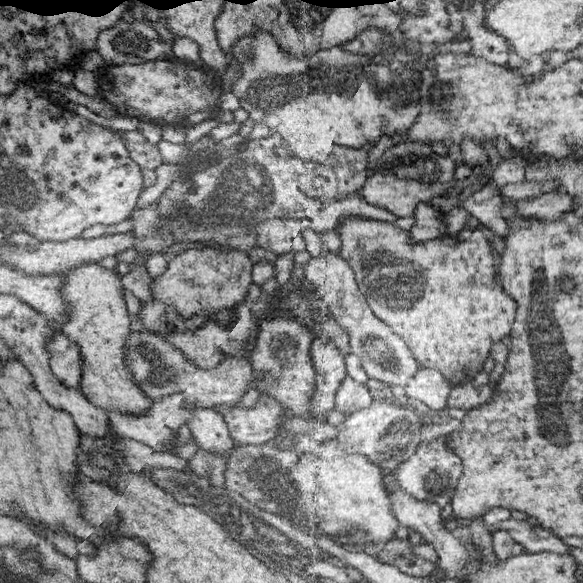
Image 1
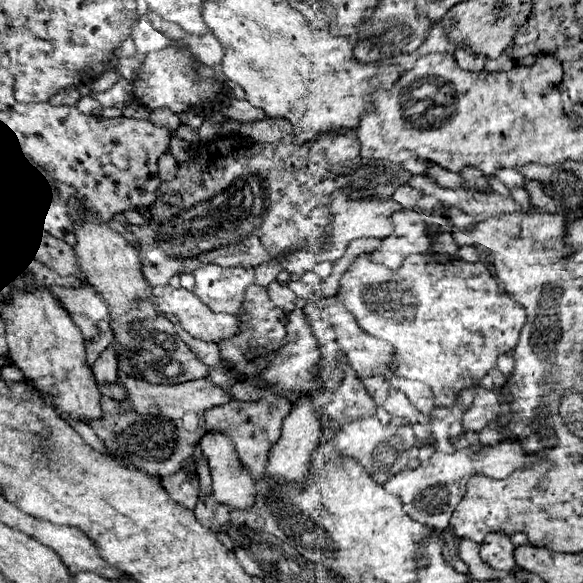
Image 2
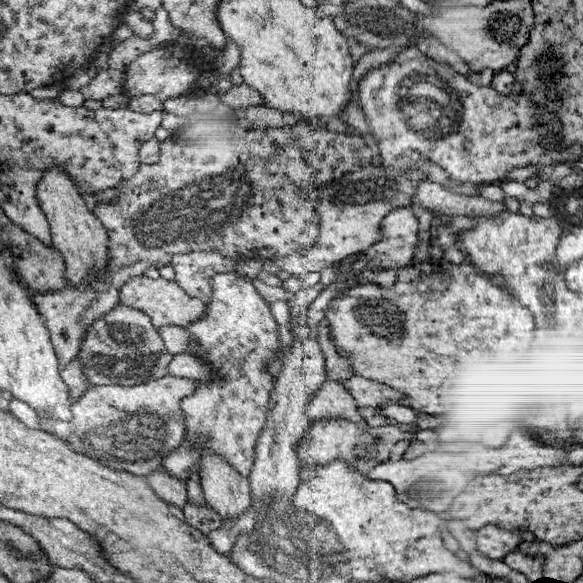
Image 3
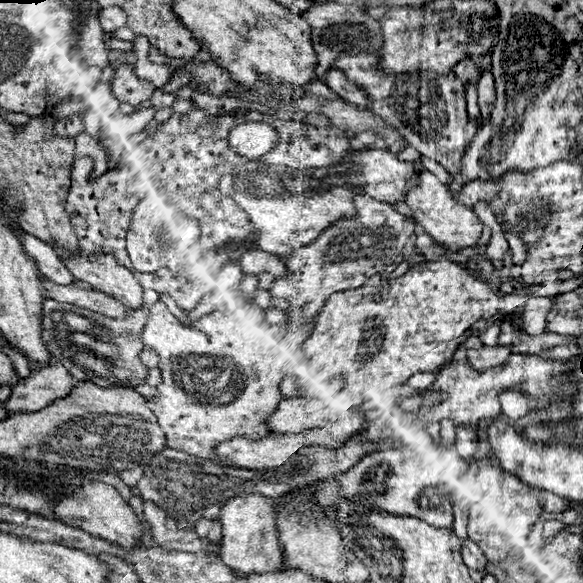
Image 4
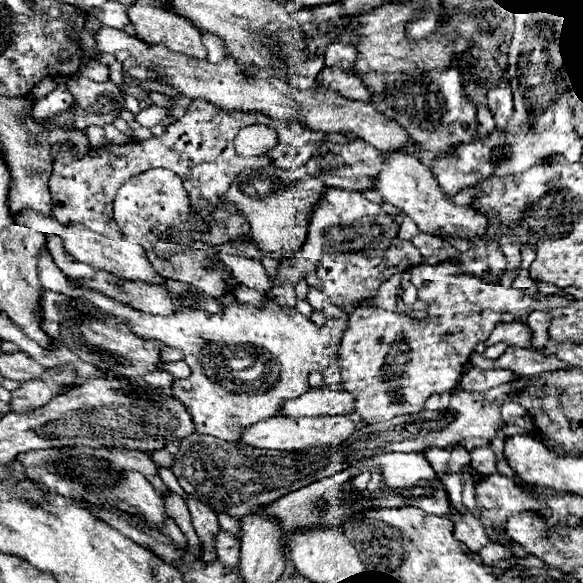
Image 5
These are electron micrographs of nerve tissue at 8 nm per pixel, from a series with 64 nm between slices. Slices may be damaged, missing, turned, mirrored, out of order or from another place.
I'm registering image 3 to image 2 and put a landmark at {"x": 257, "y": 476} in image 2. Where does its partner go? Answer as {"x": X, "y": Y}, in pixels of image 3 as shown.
{"x": 245, "y": 469}

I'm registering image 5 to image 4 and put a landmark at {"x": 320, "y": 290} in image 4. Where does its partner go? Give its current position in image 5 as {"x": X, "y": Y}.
{"x": 347, "y": 295}

